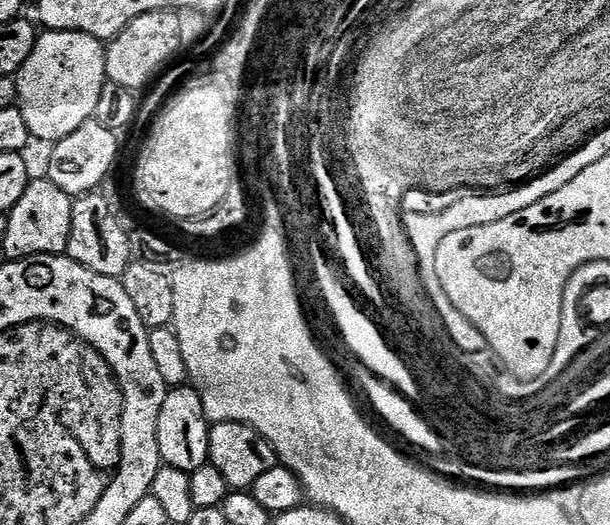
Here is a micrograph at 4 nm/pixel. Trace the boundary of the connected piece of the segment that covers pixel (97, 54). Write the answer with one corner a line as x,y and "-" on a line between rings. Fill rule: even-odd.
45,31
19,72
19,108
34,138
56,143
94,120
109,75
106,46
86,33

